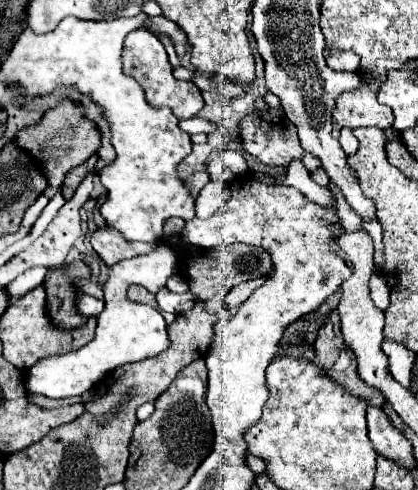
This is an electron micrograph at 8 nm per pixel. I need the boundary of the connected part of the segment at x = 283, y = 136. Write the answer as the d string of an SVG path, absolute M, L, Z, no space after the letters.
M263 95L263 101L267 103L267 111L255 111L253 115L247 115L239 123L239 139L241 145L245 147L247 153L251 153L257 161L269 167L279 167L285 169L289 161L299 160L305 163L309 171L315 171L321 167L321 161L313 157L311 153L303 151L300 140L298 139L297 130L288 119L285 119L285 113L281 111L281 103L275 95Z

